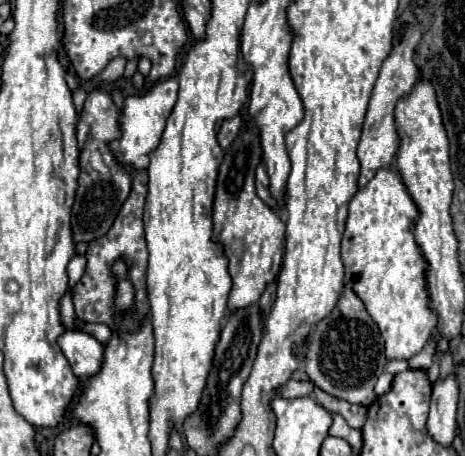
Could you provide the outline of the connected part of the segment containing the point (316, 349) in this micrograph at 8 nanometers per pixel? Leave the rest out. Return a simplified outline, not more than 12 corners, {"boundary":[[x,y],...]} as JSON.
{"boundary":[[345,286],[311,332],[307,376],[369,406],[385,344]]}

